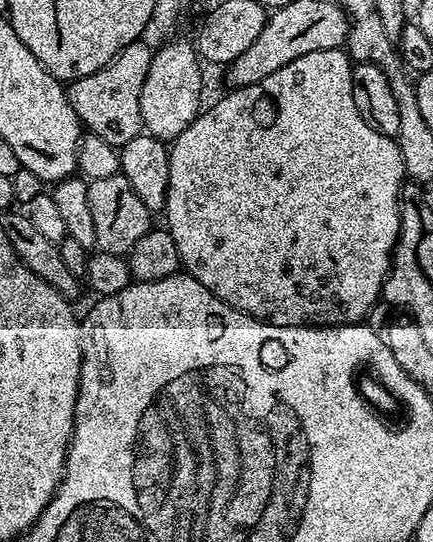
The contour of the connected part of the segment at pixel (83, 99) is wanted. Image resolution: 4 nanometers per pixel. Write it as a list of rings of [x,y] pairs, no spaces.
[[[139,41],[128,45],[111,63],[96,69],[96,73],[88,73],[88,77],[80,77],[69,84],[70,104],[89,134],[119,149],[143,134],[140,89],[144,89],[144,77],[148,77],[153,56],[152,47],[146,41]]]

